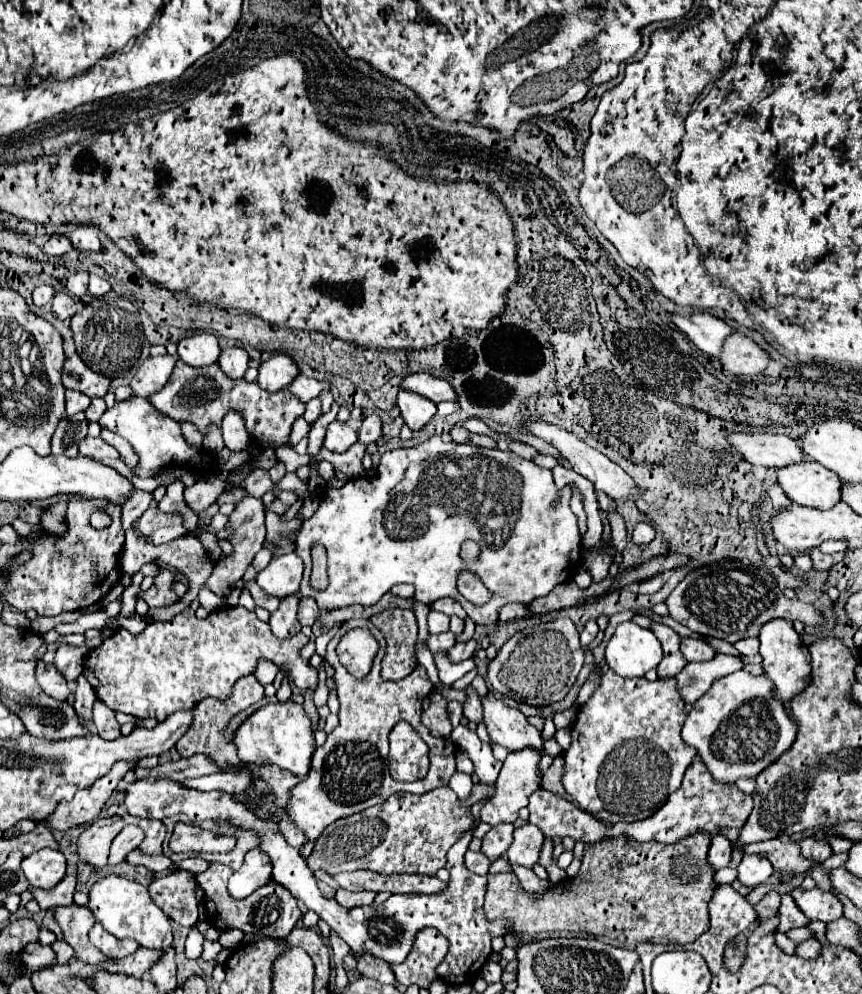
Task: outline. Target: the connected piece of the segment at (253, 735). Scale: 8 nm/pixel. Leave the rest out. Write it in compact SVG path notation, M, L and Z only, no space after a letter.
M284 701L284 703L268 703L266 707L258 709L252 717L248 717L232 739L238 747L238 757L248 763L274 763L282 769L304 779L310 771L310 761L314 753L314 733L308 715L304 713L302 705Z

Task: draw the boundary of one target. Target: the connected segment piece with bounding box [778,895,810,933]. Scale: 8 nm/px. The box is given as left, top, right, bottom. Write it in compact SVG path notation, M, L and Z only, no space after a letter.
M782 895L782 905L778 911L778 917L780 917L780 927L778 927L780 933L786 933L794 927L806 927L810 923L810 919L806 915L802 915L802 911L796 907L794 899L788 895Z

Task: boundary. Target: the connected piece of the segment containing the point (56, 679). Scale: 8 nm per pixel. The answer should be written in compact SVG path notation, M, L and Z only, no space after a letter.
M38 661L38 665L36 665L36 681L40 683L42 691L48 693L50 697L54 697L58 701L68 701L70 689L66 685L66 679L62 679L62 673L58 673L58 669L54 667L54 663Z

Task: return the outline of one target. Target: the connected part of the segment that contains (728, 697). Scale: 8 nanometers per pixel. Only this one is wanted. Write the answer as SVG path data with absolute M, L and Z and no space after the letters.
M742 669L716 679L710 691L694 703L686 717L682 739L698 749L698 755L716 781L734 783L740 777L756 777L792 747L796 725L786 707L774 699L772 691L774 683L770 683L766 675L754 677Z

